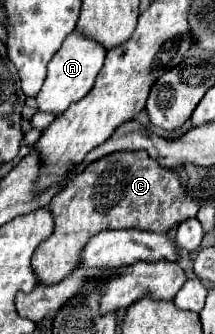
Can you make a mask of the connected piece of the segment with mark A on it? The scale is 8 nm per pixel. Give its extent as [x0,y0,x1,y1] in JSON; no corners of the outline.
[37,28,105,114]

